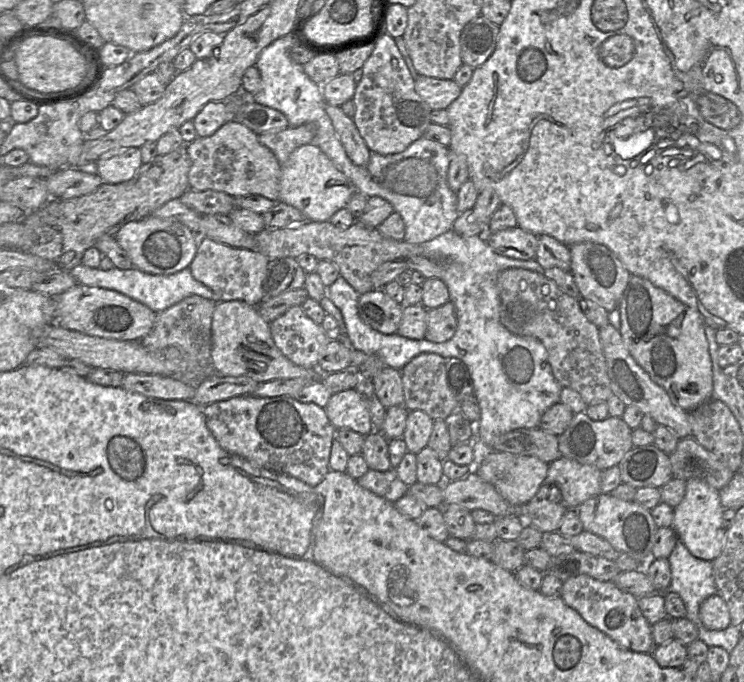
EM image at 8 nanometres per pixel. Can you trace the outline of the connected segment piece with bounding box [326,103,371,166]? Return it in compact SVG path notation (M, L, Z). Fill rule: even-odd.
M326 103L326 111L332 121L333 127L351 161L358 166L364 166L370 159L370 149L354 123L341 107Z

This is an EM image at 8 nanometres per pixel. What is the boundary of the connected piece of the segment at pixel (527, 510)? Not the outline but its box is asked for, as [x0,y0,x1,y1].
[521,484,568,532]

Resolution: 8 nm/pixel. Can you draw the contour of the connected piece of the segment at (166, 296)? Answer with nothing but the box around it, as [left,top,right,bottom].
[69,264,219,313]

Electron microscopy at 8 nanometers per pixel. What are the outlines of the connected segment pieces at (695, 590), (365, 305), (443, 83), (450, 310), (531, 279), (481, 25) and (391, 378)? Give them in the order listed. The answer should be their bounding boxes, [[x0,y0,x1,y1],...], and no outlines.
[[668,539,717,627],[358,289,403,334],[415,75,462,110],[425,301,456,343],[499,268,613,405],[461,14,500,68],[373,367,404,408]]

